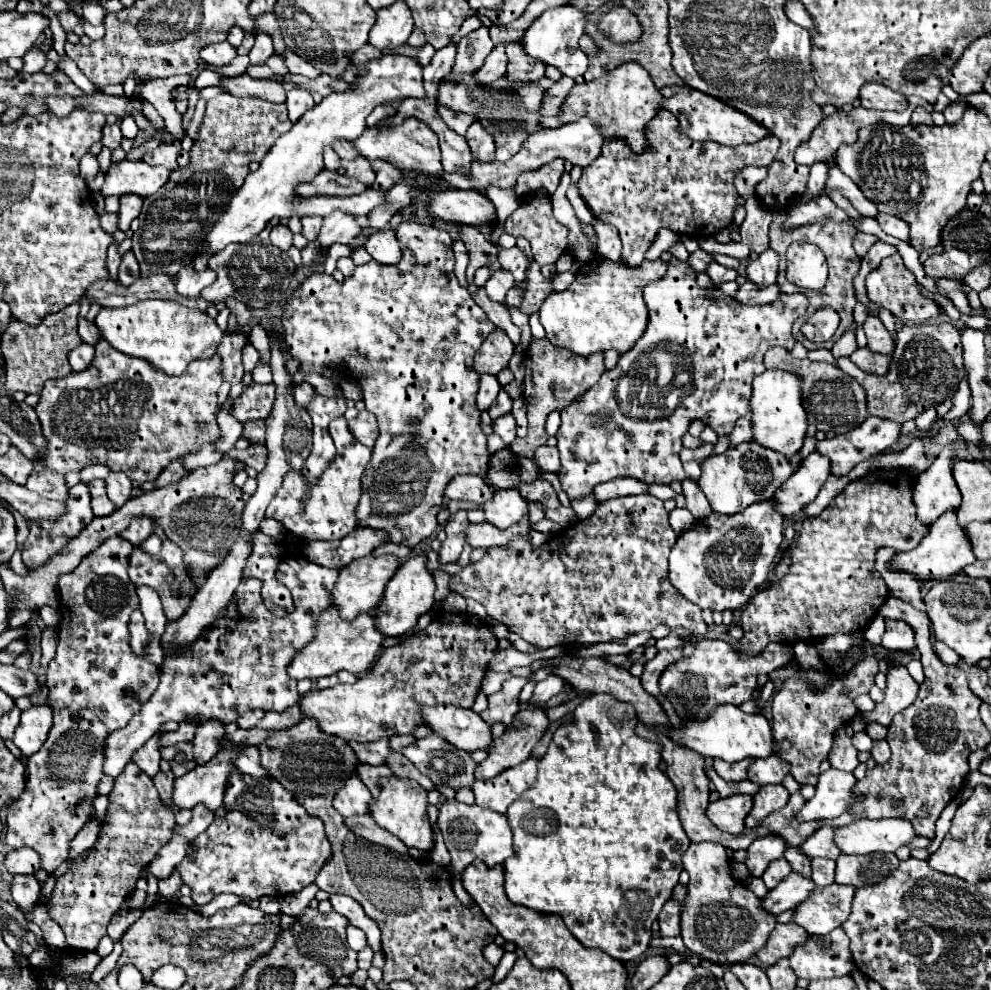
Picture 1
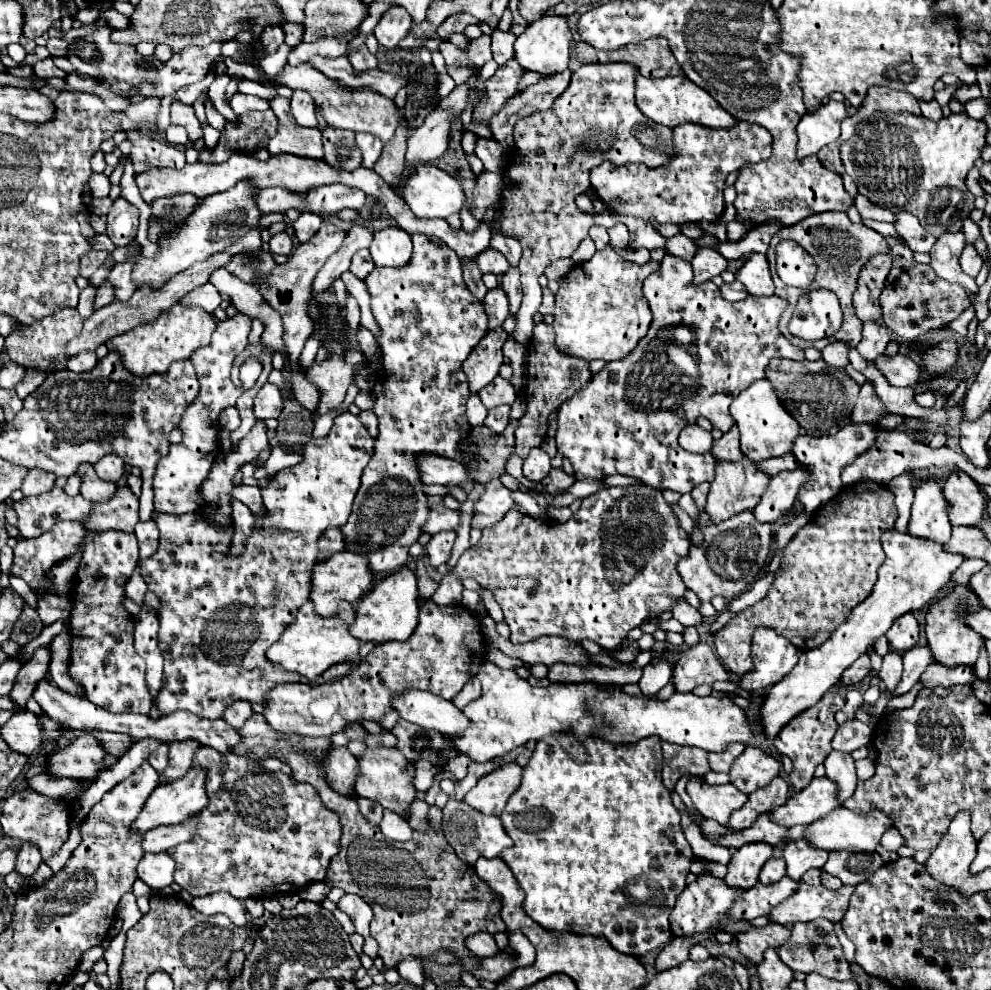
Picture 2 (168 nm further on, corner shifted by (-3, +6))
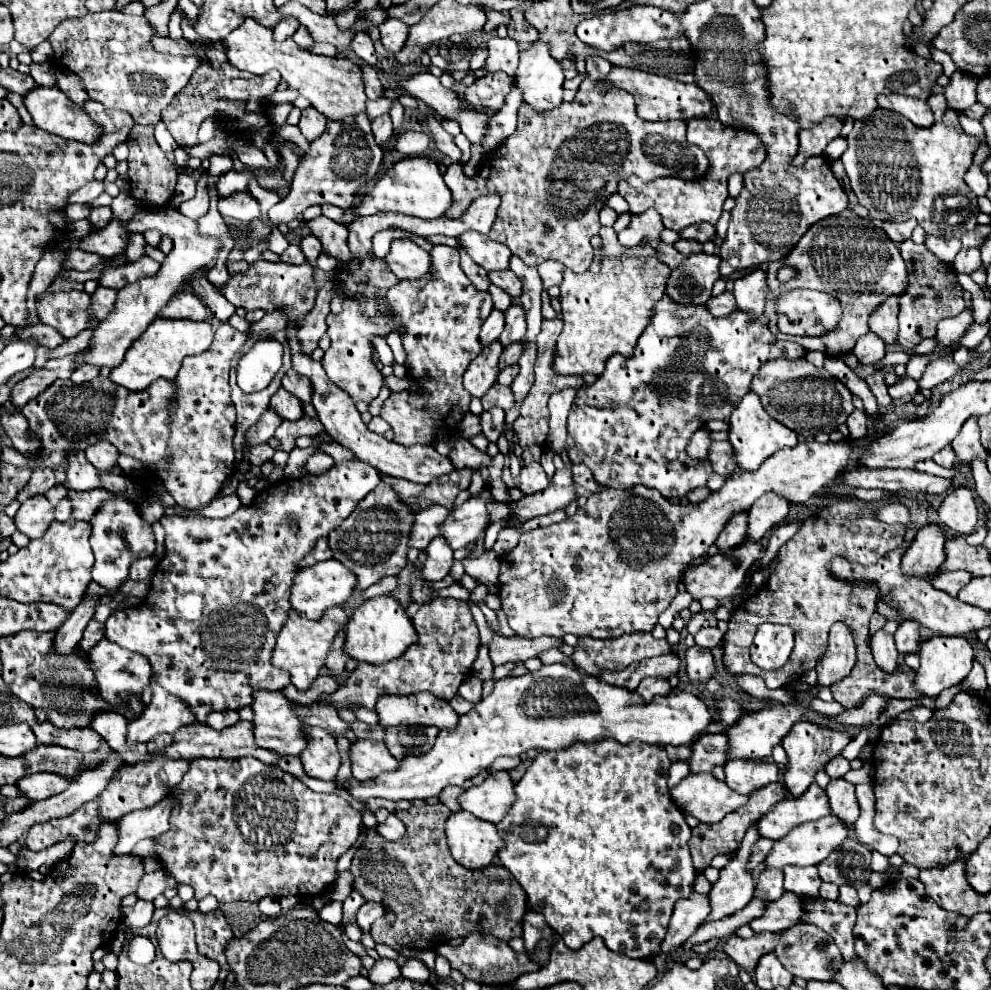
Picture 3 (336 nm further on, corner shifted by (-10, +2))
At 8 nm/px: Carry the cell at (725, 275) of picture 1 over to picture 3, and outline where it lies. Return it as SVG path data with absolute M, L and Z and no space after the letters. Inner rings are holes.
M690 255L670 273L664 293L680 305L704 305L712 297L714 281L720 277L718 265L718 255Z

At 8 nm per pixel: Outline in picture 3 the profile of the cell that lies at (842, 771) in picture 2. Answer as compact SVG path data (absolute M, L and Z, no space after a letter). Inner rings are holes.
M832 779L826 789L826 795L830 799L832 813L840 817L846 825L854 825L860 815L860 805L854 795L854 785L844 779Z

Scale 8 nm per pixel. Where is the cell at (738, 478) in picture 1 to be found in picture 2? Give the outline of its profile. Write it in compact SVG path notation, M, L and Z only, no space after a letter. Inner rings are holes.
M743 455L743 459L735 463L717 461L717 473L715 479L711 481L705 511L713 517L713 521L725 521L745 509L753 509L761 501L761 495L767 491L767 487L769 487L769 473L761 471L757 463L753 463L753 459L749 459L747 455Z

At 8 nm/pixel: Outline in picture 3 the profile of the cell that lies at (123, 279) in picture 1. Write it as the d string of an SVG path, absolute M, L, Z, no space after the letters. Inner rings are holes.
M98 287L92 295L90 295L90 309L88 315L90 319L98 319L100 317L108 317L108 309L112 309L114 301L116 301L116 289L110 287Z

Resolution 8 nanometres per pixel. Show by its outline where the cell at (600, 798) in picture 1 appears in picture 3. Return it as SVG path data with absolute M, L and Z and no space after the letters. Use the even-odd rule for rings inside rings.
M604 739L604 741L594 741L594 743L572 743L570 747L556 751L556 753L538 753L532 765L526 769L524 777L514 785L516 799L506 813L506 817L496 825L500 837L504 839L504 847L498 849L498 859L500 863L514 875L514 879L520 883L520 887L526 893L528 899L528 909L542 913L548 921L548 925L562 935L564 943L570 949L580 949L584 943L592 941L594 937L602 937L606 947L612 951L622 951L632 959L648 959L656 955L660 941L664 939L664 933L668 931L668 919L674 911L674 905L678 899L684 899L692 893L690 883L694 881L696 873L692 873L692 857L688 849L688 837L690 837L690 827L684 821L684 813L672 805L668 797L668 769L670 769L670 759L660 745L644 745L640 741L632 741L630 745L620 745L618 741ZM538 829L544 829L546 833L538 837Z

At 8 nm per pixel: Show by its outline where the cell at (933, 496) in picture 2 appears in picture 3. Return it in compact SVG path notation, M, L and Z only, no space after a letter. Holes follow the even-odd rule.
M938 525L922 527L902 557L902 573L908 577L932 579L944 563L944 543L946 539Z

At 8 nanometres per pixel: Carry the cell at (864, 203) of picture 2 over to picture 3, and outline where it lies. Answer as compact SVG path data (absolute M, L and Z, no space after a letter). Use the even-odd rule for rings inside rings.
M908 219L904 223L882 223L884 233L896 243L900 245L902 241L906 241L912 235L912 229L916 227L916 219Z

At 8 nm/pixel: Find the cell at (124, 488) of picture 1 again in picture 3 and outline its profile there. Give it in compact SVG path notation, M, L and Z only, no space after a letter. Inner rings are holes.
M96 441L94 445L90 445L86 451L86 459L100 471L118 471L116 467L116 459L118 459L118 449L110 443L110 441Z

